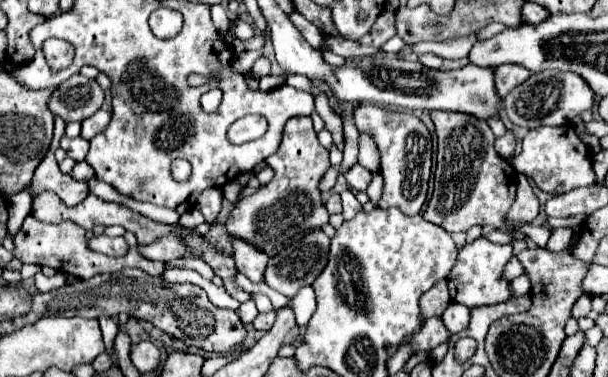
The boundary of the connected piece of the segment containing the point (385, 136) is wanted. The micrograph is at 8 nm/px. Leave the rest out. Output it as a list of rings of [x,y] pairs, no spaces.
[[[359,105],[353,111],[353,121],[359,133],[367,133],[373,137],[381,155],[379,171],[385,185],[379,207],[397,207],[405,215],[419,215],[427,197],[427,181],[431,175],[431,135],[425,123],[413,113],[387,111],[377,105]]]

